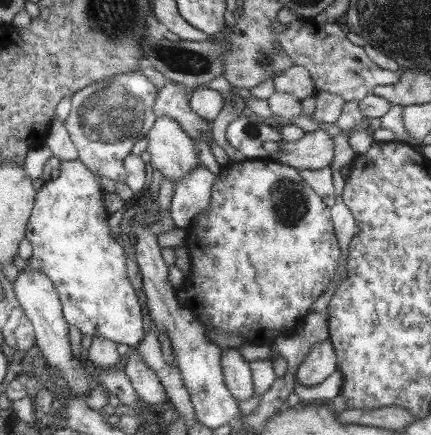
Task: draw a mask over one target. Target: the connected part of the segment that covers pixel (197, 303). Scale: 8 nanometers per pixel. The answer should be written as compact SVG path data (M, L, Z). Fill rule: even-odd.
M267 158L233 162L227 169L228 175L226 177L220 178L218 175L216 181L212 183L212 199L210 199L208 207L192 221L190 228L186 229L188 234L186 248L189 250L188 254L194 268L182 285L185 287L186 294L186 300L182 302L182 306L192 309L194 314L198 316L198 320L204 324L211 339L220 344L245 343L271 347L276 338L291 335L297 325L304 321L314 302L322 296L335 278L341 252L332 224L331 208L326 206L321 195L317 194L317 191L298 174L294 167L282 165Z

